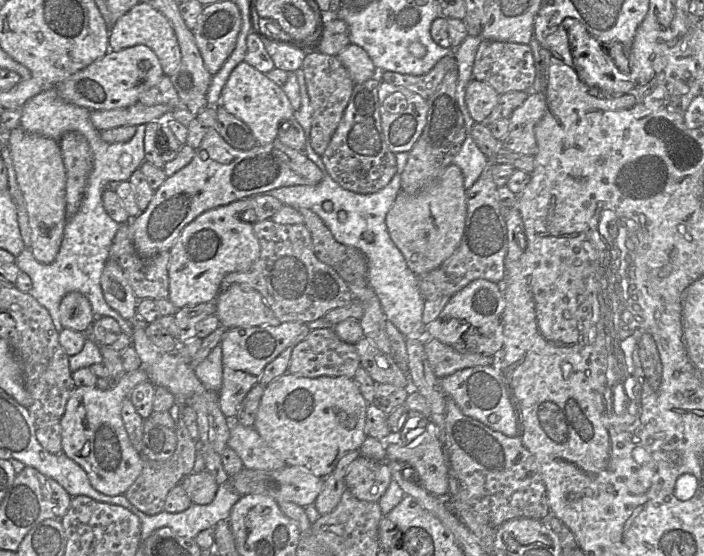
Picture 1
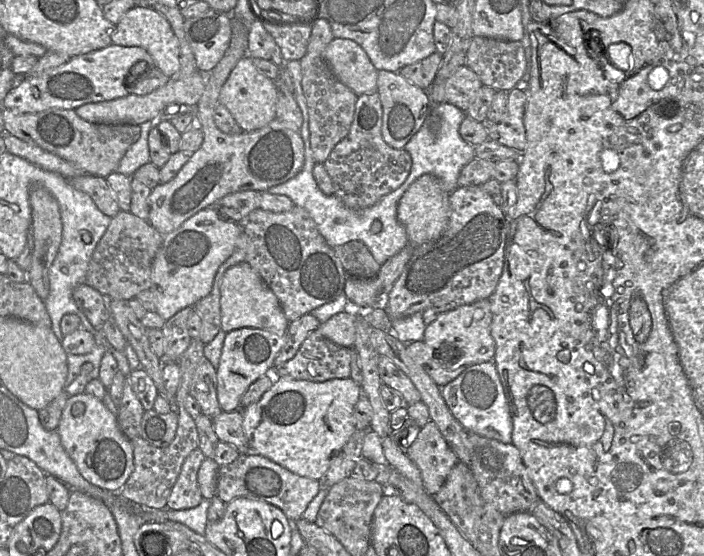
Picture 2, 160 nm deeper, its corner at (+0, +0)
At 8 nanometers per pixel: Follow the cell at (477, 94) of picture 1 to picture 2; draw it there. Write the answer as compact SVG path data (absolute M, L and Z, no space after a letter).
M466 65L458 68L444 84L432 83L425 90L431 103L448 103L465 112L483 86L478 76Z

